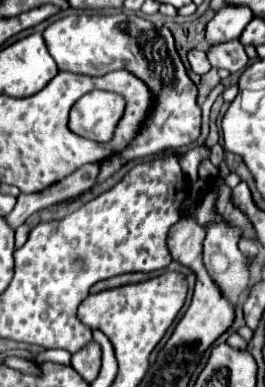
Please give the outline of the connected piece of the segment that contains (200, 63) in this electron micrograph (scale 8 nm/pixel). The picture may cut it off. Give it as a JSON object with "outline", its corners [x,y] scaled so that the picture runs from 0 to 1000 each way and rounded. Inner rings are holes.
{"outline":[[[721,129],[721,134],[706,140],[706,150],[713,150],[721,181],[728,181],[736,191],[774,191],[774,186],[796,181],[796,165],[789,165],[789,155],[781,155],[781,145],[774,145],[766,129]]]}

